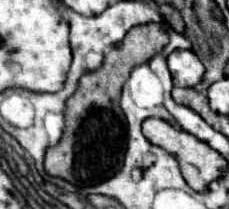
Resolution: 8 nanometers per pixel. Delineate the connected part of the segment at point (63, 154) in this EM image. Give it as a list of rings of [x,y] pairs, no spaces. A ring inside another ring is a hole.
[[[161,24],[135,26],[125,34],[123,42],[115,44],[113,50],[105,54],[101,68],[83,74],[83,78],[79,80],[81,86],[67,100],[63,138],[59,140],[57,146],[49,148],[45,154],[45,172],[49,176],[57,176],[71,182],[77,188],[85,188],[105,182],[123,168],[127,126],[125,116],[119,108],[121,88],[127,82],[133,66],[149,62],[155,54],[159,54],[167,46],[167,42],[169,36]]]

